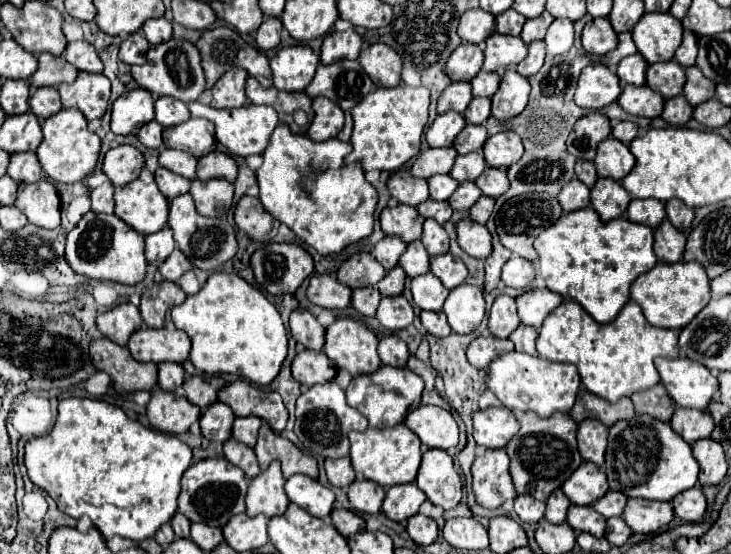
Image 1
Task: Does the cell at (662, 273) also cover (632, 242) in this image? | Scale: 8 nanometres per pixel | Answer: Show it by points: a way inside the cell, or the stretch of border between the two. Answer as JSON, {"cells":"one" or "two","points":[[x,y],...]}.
{"cells":"two","points":[[630,299],[630,287],[632,287],[632,283],[641,274],[644,274],[645,272],[651,270],[651,268],[654,268],[659,262]]}

